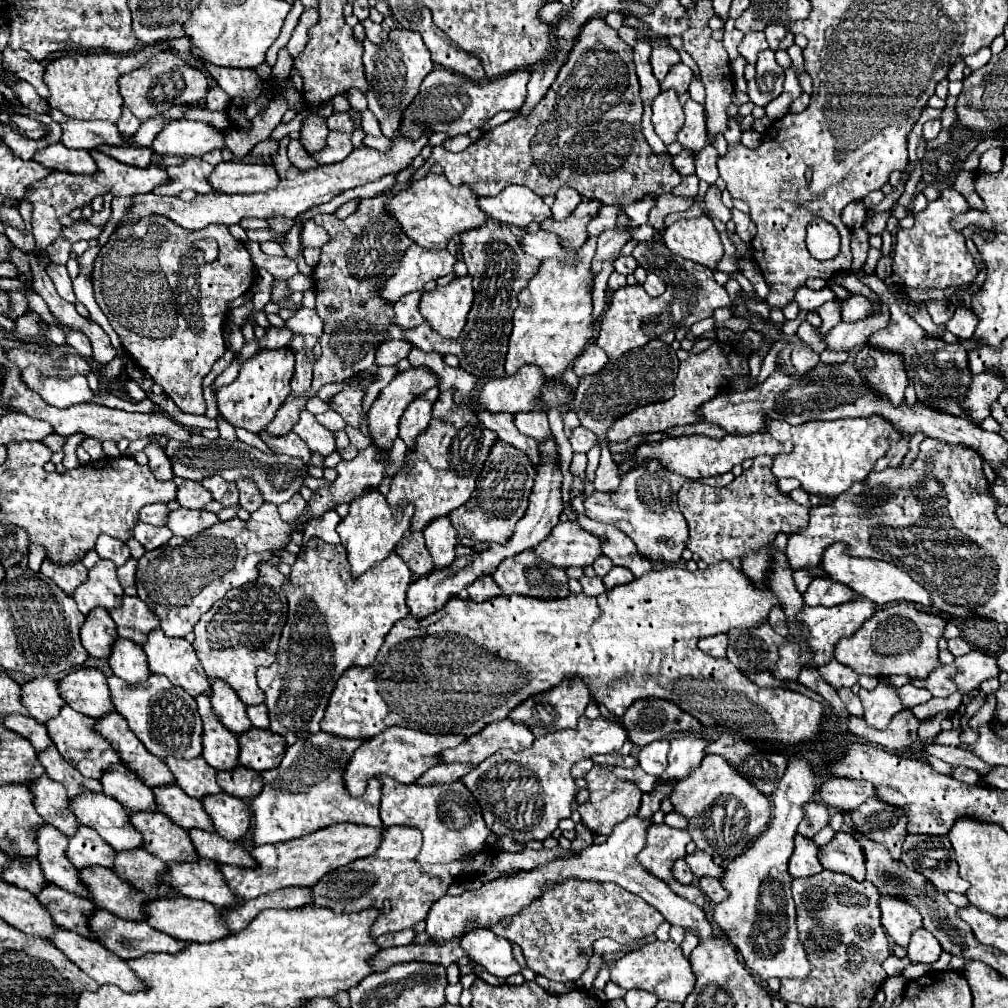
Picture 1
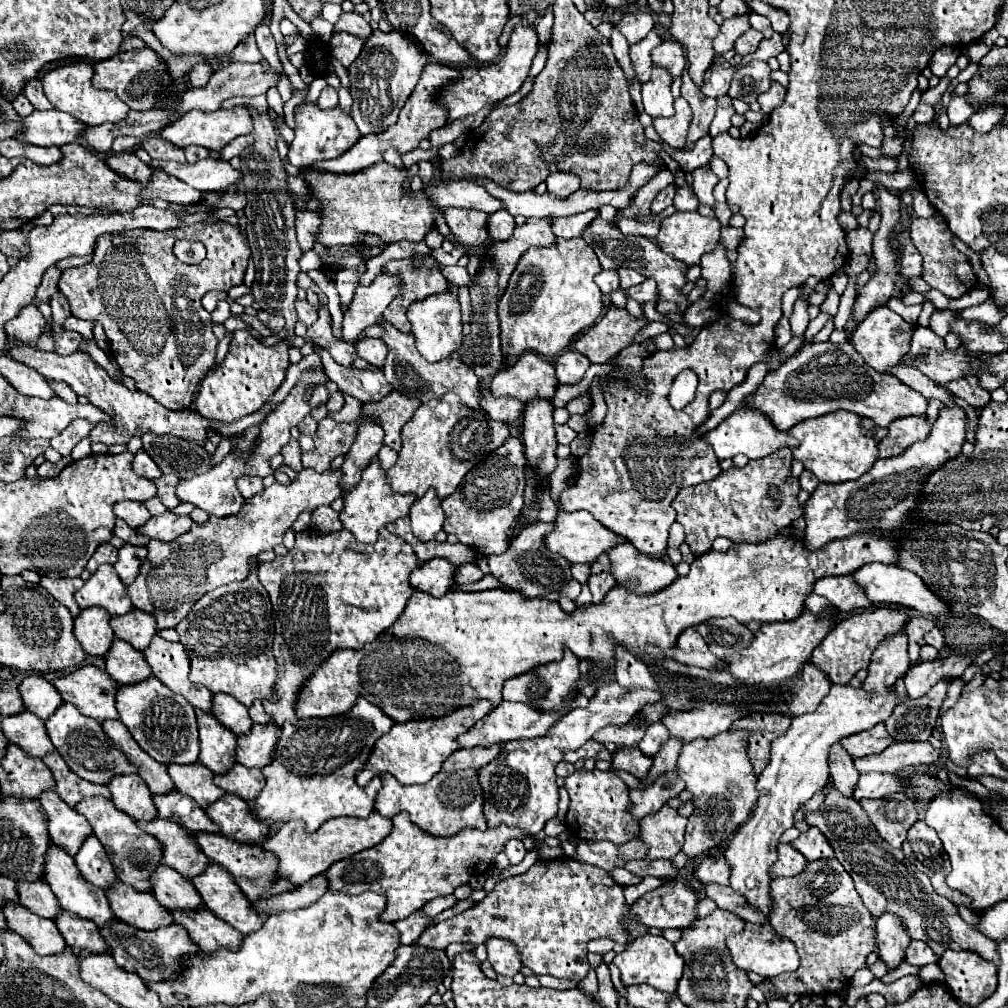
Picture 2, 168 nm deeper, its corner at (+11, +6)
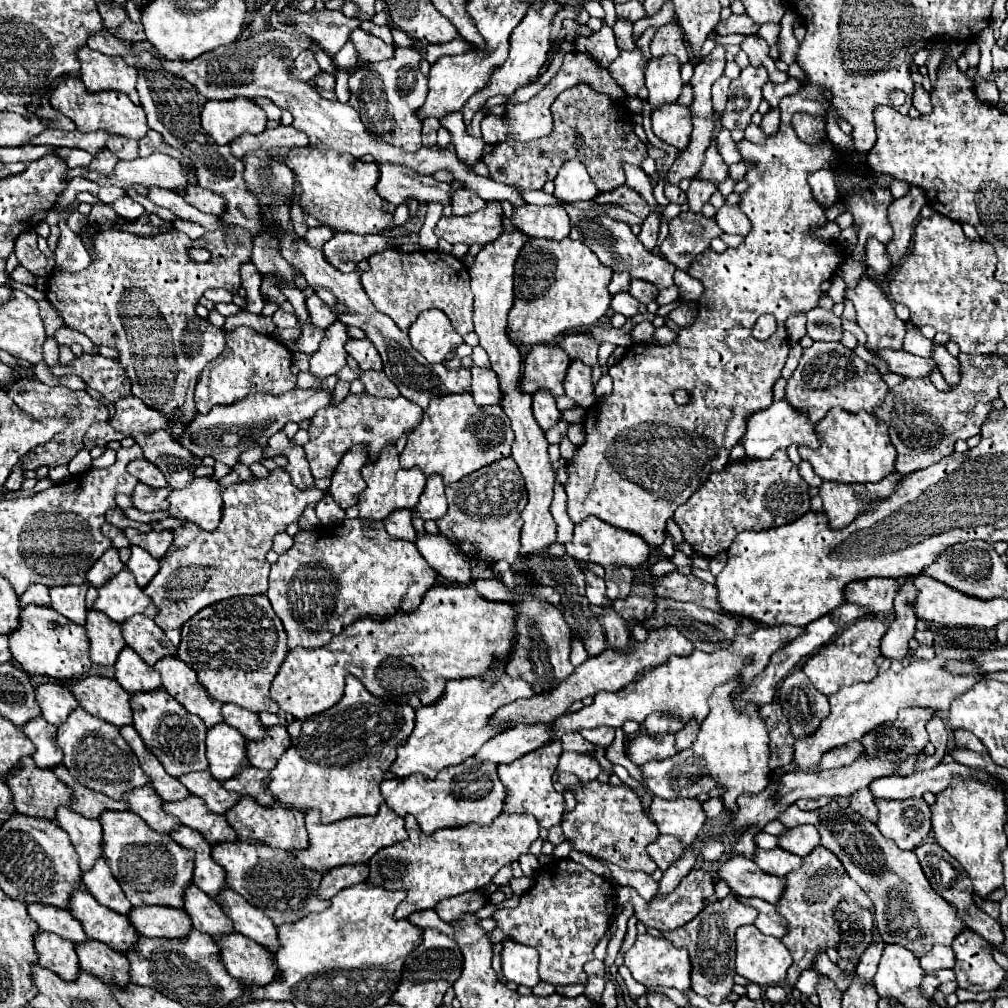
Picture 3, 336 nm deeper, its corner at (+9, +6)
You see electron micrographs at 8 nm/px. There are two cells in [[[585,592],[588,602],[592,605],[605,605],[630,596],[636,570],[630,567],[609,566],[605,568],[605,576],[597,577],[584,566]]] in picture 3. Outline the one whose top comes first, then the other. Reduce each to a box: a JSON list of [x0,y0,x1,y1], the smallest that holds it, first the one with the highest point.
[[582,566,611,606],[603,566,636,602]]

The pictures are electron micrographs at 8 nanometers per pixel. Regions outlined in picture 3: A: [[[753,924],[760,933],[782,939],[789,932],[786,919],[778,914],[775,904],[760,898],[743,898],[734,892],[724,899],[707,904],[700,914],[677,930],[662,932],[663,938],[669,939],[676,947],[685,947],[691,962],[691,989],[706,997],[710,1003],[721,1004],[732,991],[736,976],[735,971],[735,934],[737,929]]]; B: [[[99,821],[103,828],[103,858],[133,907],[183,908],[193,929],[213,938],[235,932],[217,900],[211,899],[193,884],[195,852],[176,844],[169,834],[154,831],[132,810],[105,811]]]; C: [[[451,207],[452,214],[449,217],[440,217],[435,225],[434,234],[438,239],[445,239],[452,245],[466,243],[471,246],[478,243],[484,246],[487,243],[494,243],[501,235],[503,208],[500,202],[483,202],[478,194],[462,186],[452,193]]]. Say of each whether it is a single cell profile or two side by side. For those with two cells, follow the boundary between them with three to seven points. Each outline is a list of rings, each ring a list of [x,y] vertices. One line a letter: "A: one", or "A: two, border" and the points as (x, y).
A: two, border (739, 897), (740, 901), (753, 906), (758, 911), (753, 924)
B: two, border (192, 884), (190, 883), (182, 892), (183, 907)
C: two, border (486, 202), (481, 209), (474, 212), (469, 212), (465, 215), (452, 214)

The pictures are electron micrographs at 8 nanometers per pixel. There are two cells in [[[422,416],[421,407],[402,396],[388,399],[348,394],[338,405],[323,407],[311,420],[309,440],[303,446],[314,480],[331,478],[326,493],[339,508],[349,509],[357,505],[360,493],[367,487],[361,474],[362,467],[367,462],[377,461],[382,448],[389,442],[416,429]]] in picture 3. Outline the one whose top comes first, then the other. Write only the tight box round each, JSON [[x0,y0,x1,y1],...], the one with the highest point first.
[[303,394,422,480],[327,444,369,509]]

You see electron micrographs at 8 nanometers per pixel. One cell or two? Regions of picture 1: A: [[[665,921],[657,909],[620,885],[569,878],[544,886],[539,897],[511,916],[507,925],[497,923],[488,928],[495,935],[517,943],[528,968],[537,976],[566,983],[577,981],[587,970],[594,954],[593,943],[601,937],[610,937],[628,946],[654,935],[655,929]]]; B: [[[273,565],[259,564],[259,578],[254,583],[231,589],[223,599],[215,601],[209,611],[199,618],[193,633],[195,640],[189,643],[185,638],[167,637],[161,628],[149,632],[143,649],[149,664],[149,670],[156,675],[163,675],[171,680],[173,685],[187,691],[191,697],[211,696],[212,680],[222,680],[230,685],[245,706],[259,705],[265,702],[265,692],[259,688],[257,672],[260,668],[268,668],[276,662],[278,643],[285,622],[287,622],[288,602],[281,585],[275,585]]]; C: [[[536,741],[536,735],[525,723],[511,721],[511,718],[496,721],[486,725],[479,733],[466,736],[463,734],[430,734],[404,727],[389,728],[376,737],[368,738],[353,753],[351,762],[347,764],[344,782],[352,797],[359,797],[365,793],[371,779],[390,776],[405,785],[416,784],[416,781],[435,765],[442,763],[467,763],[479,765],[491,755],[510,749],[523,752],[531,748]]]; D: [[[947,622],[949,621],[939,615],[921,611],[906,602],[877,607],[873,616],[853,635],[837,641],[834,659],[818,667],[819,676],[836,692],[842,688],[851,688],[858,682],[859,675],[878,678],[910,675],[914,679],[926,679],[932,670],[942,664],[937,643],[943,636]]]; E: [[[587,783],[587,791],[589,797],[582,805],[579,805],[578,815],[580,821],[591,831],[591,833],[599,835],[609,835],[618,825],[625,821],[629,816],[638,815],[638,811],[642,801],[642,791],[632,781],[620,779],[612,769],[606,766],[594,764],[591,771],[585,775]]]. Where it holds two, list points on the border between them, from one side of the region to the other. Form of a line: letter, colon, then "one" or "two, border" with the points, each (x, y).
A: one
B: two, border (192, 644), (192, 649), (198, 658), (202, 670), (210, 681)
C: two, border (468, 736), (454, 747), (447, 748), (441, 754), (442, 761)
D: two, border (834, 659), (849, 667), (858, 675)
E: one

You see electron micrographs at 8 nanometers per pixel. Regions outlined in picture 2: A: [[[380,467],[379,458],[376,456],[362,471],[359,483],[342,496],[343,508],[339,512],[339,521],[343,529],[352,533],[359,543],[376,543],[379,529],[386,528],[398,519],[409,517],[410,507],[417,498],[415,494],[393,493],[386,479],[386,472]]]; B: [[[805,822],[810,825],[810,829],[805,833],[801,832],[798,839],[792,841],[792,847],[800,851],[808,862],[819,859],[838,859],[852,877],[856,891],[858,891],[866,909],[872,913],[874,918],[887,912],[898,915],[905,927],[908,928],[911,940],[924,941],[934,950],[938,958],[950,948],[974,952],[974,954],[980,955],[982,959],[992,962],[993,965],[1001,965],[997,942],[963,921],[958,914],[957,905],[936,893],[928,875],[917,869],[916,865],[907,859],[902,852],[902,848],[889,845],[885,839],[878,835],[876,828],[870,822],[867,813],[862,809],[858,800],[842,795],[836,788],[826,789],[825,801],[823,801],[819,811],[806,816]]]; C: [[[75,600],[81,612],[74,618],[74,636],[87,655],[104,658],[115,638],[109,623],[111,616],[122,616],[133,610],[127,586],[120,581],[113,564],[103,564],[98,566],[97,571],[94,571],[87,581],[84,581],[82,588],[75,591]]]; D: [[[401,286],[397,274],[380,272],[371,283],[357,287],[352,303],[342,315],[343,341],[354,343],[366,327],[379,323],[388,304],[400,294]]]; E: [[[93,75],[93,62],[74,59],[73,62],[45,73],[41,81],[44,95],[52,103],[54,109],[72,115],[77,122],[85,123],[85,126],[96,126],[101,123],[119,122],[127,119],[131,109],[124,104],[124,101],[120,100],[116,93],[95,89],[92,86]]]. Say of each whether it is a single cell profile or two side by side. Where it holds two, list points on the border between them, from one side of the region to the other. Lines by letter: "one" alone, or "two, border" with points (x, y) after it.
A: one
B: two, border (810, 826), (814, 825), (821, 832), (831, 845), (835, 857)
C: two, border (81, 610), (87, 606), (101, 606), (110, 616)
D: one
E: one

